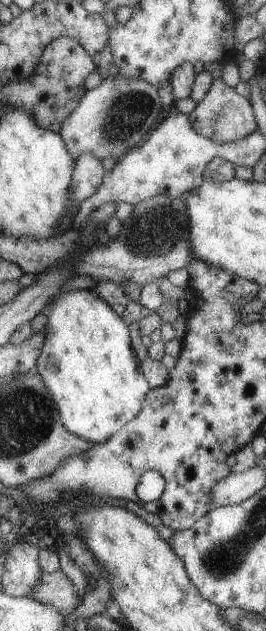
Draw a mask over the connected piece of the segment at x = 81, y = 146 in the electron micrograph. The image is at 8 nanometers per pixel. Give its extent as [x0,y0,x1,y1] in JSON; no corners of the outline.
[58,76,160,161]

